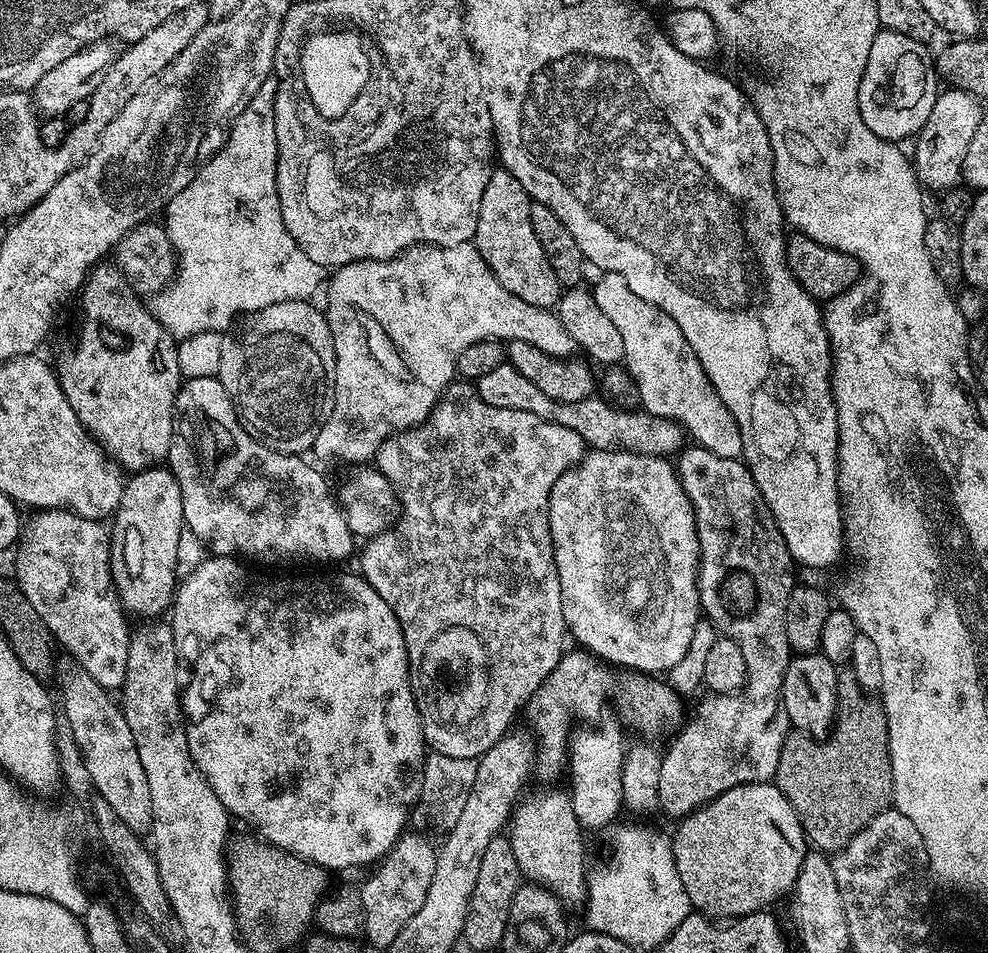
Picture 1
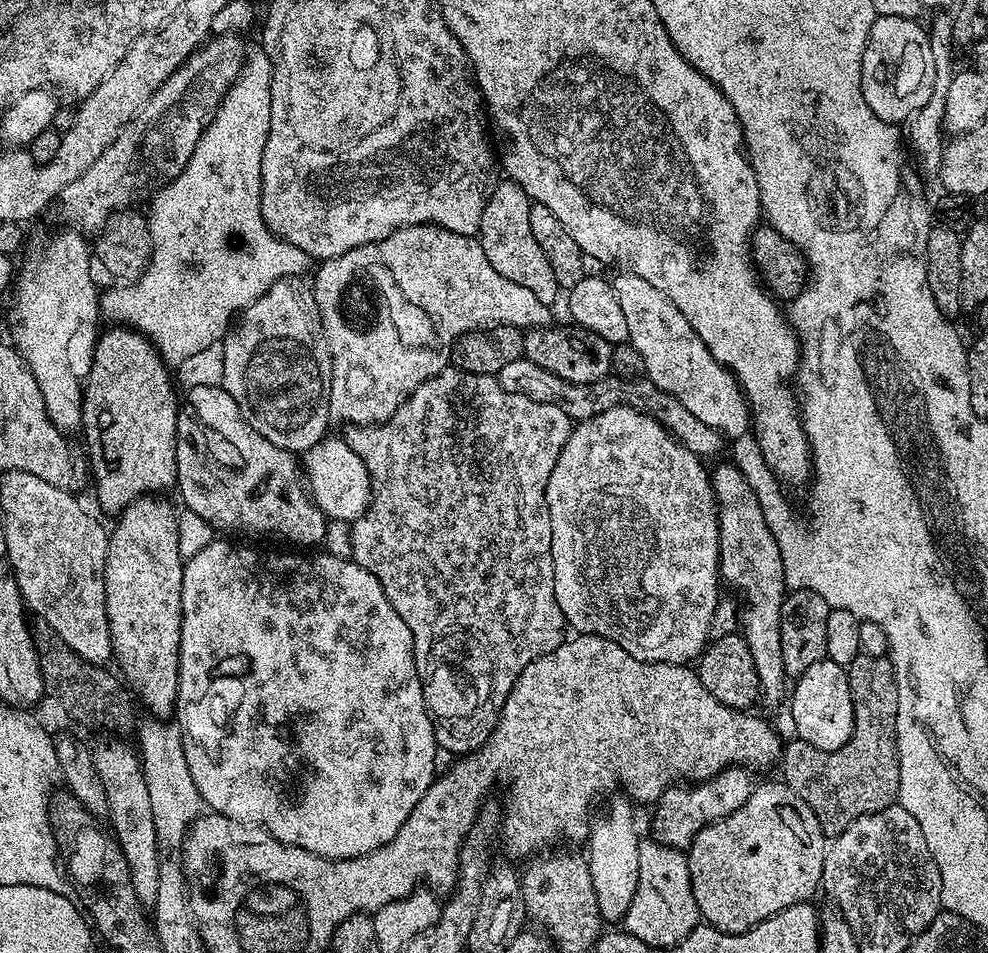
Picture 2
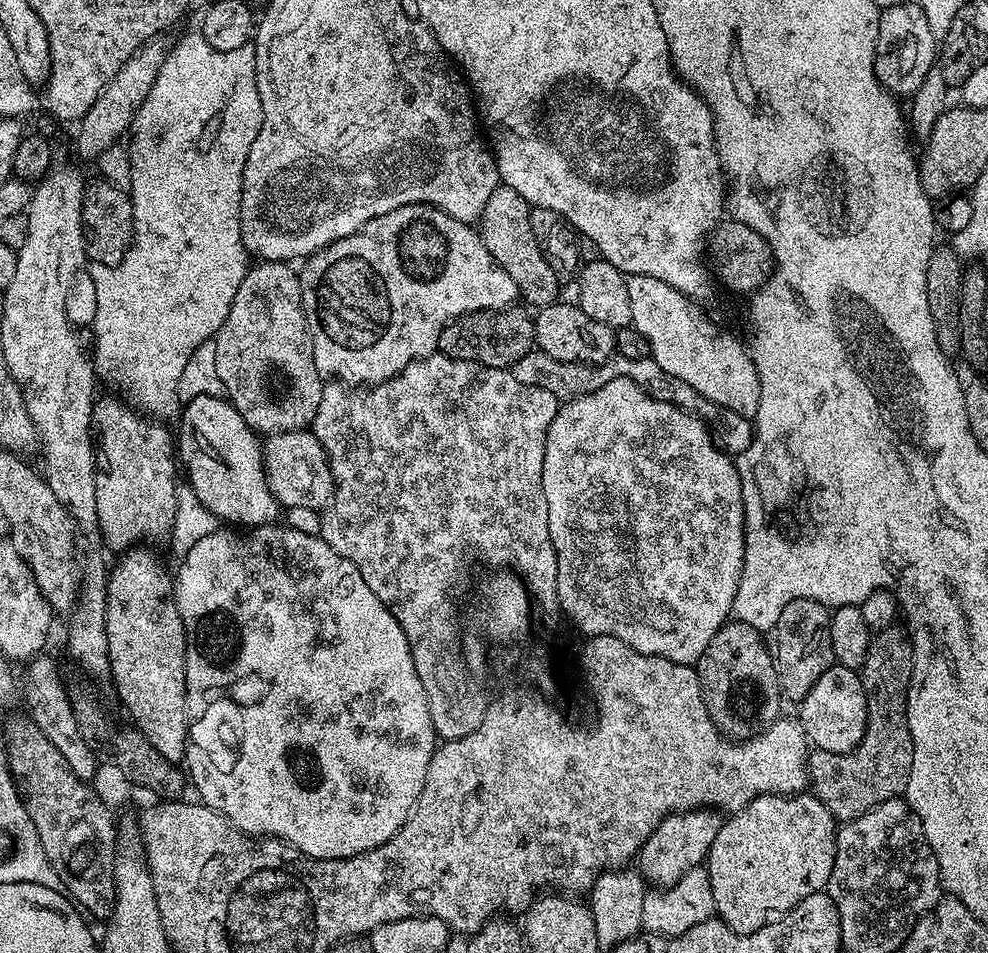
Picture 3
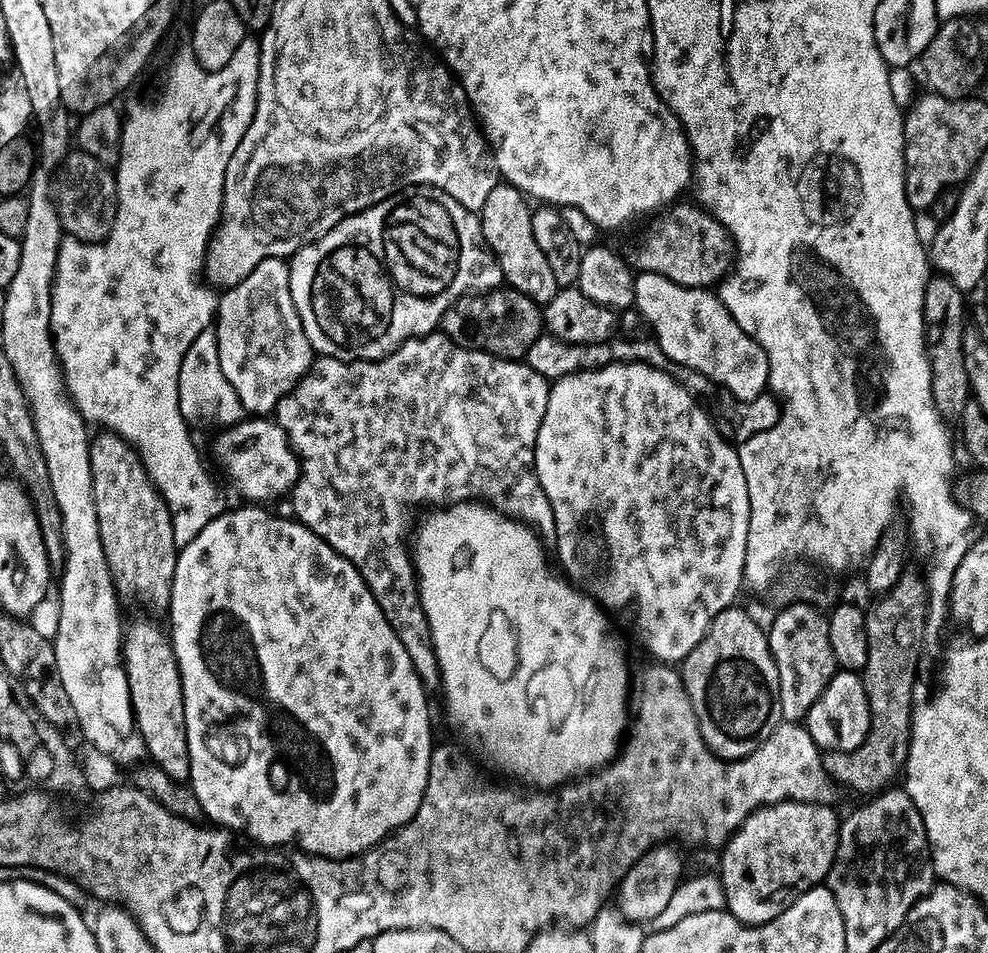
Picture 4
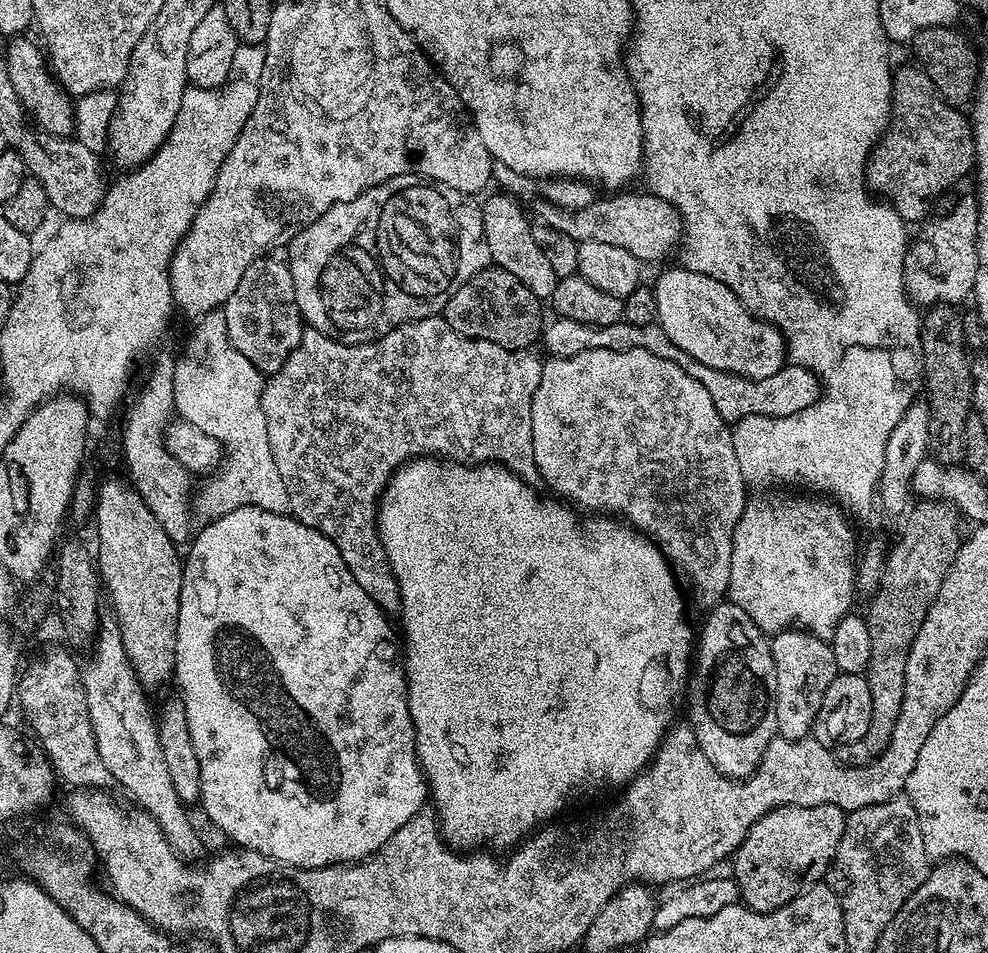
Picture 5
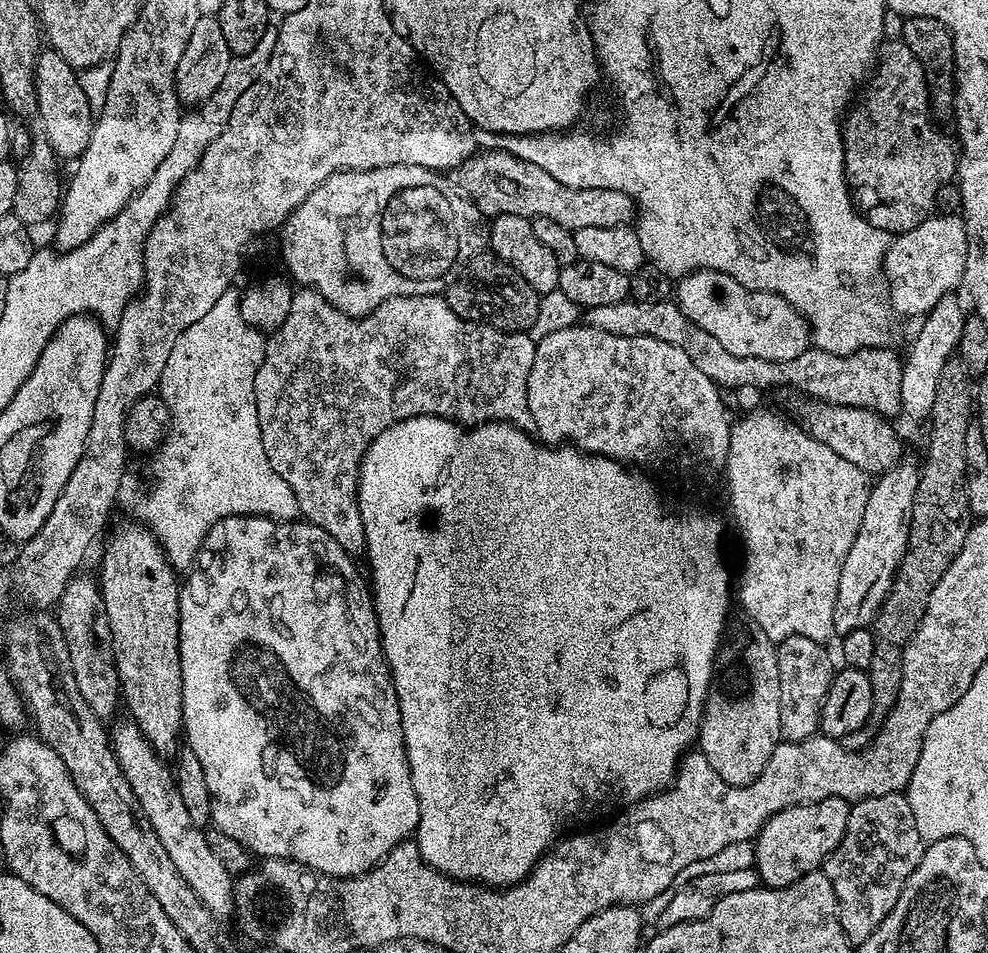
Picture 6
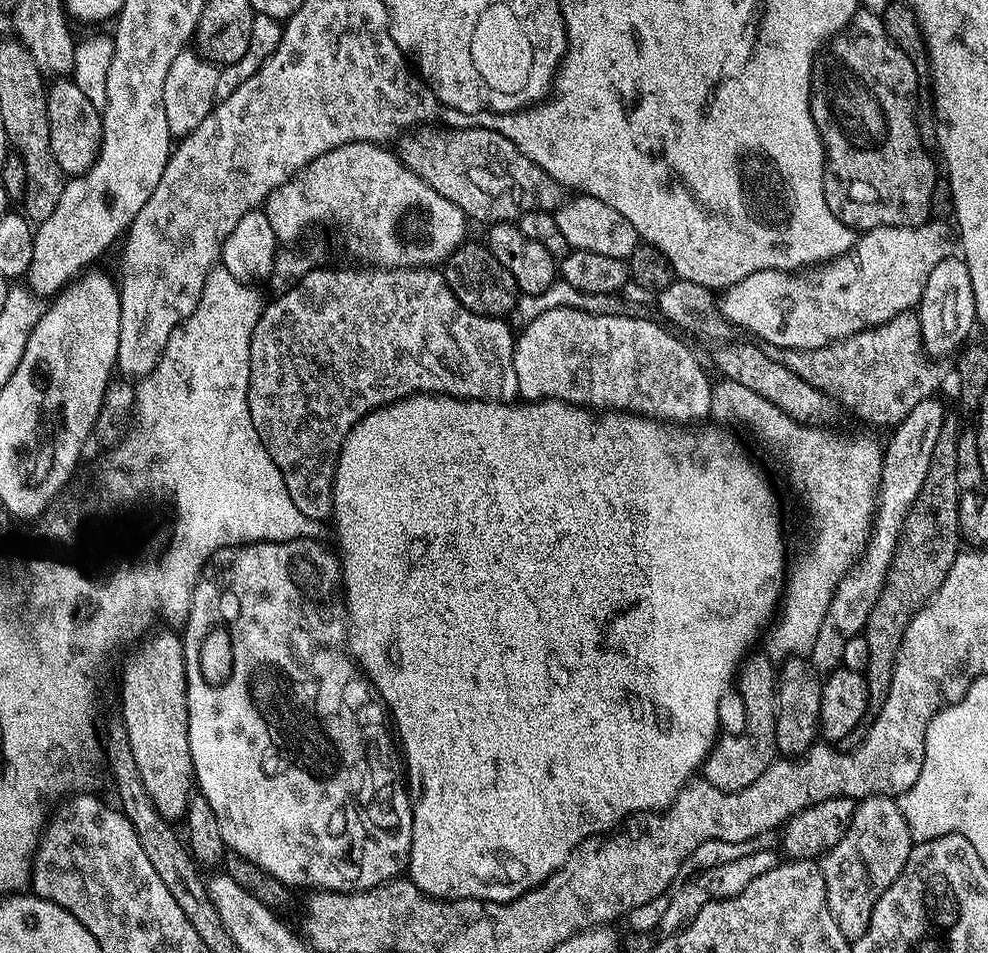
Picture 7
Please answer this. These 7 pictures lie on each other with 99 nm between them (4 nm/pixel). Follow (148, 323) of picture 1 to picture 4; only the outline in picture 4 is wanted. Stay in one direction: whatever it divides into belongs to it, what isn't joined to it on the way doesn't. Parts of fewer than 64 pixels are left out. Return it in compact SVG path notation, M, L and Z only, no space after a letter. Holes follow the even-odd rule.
M107 430L97 433L88 445L90 474L94 482L94 506L98 506L98 532L102 534L102 550L106 550L112 580L125 601L137 600L163 613L170 602L178 551L170 510L153 486L135 448Z

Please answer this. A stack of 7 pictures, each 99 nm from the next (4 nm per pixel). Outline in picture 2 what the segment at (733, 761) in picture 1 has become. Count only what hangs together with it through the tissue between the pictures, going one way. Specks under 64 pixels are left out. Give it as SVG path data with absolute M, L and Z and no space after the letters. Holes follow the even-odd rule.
M727 462L727 463L728 464L720 464L720 465L718 465L716 469L713 467L711 469L711 472L710 472L710 475L711 475L711 478L712 478L712 489L714 490L714 494L716 495L716 510L720 514L720 579L721 579L721 581L723 581L723 583L725 585L727 585L727 587L728 587L728 584L729 584L729 586L732 587L734 591L741 592L741 594L744 595L744 608L743 608L743 604L742 604L742 611L739 613L739 616L738 616L738 624L739 624L739 627L742 629L742 635L743 635L744 640L750 646L750 654L754 658L754 666L758 670L758 678L760 679L760 687L762 689L763 699L765 701L768 699L770 703L776 704L780 700L780 691L783 690L784 683L786 683L786 677L785 677L785 674L784 674L784 666L782 664L782 630L780 629L780 615L782 614L782 602L784 601L784 598L785 598L785 595L786 595L786 589L784 587L784 563L782 562L782 554L780 553L780 551L778 550L778 546L774 542L774 534L770 534L770 526L766 526L766 514L762 514L762 506L758 506L758 498L754 494L754 490L750 490L750 484L748 482L746 482L746 478L744 477L744 475L742 475L740 473L740 471L738 471L736 469L735 463L732 463L732 462ZM733 766L709 780L666 789L654 805L656 813L652 816L651 839L657 844L687 850L703 828L726 818L734 810L738 810L738 806L742 806L746 798L750 798L754 787L752 776L753 773L749 769Z

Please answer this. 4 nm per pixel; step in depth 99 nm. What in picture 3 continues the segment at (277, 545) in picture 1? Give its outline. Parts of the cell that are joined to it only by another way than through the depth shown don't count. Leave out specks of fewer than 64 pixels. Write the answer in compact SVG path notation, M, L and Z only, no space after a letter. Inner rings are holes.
M196 396L183 405L178 417L178 460L182 472L188 475L187 487L198 494L198 502L216 515L217 521L228 526L257 528L259 524L274 524L281 519L282 505L268 485L264 469L262 440L254 429L245 422L242 414L224 396Z

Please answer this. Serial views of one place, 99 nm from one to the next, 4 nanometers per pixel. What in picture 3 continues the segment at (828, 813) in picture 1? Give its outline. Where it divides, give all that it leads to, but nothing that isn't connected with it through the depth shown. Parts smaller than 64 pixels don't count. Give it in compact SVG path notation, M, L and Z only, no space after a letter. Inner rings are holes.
M903 627L883 628L875 633L866 654L866 662L858 669L862 690L866 690L866 734L853 752L834 754L812 750L808 753L808 779L811 795L823 802L837 822L847 822L866 814L882 802L903 797L908 791L912 765L912 739L908 725L908 687L912 681L912 641Z

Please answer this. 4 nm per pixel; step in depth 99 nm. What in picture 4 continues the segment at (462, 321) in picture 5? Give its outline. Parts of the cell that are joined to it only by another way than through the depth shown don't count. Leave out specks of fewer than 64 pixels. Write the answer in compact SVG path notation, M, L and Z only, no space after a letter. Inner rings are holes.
M507 286L493 288L491 292L461 296L440 319L440 328L445 325L448 328L443 332L444 335L449 336L458 346L477 348L505 360L523 359L530 346L534 346L534 342L545 331L541 305Z

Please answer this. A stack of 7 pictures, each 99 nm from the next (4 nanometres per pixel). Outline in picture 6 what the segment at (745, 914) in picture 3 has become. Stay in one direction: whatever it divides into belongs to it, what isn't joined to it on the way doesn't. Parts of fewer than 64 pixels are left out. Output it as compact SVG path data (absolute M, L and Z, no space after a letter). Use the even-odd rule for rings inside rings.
M822 798L809 804L795 804L774 814L755 837L754 867L759 879L768 886L783 886L801 880L807 872L815 872L828 855L842 842L846 822L850 822L852 804L842 798Z

